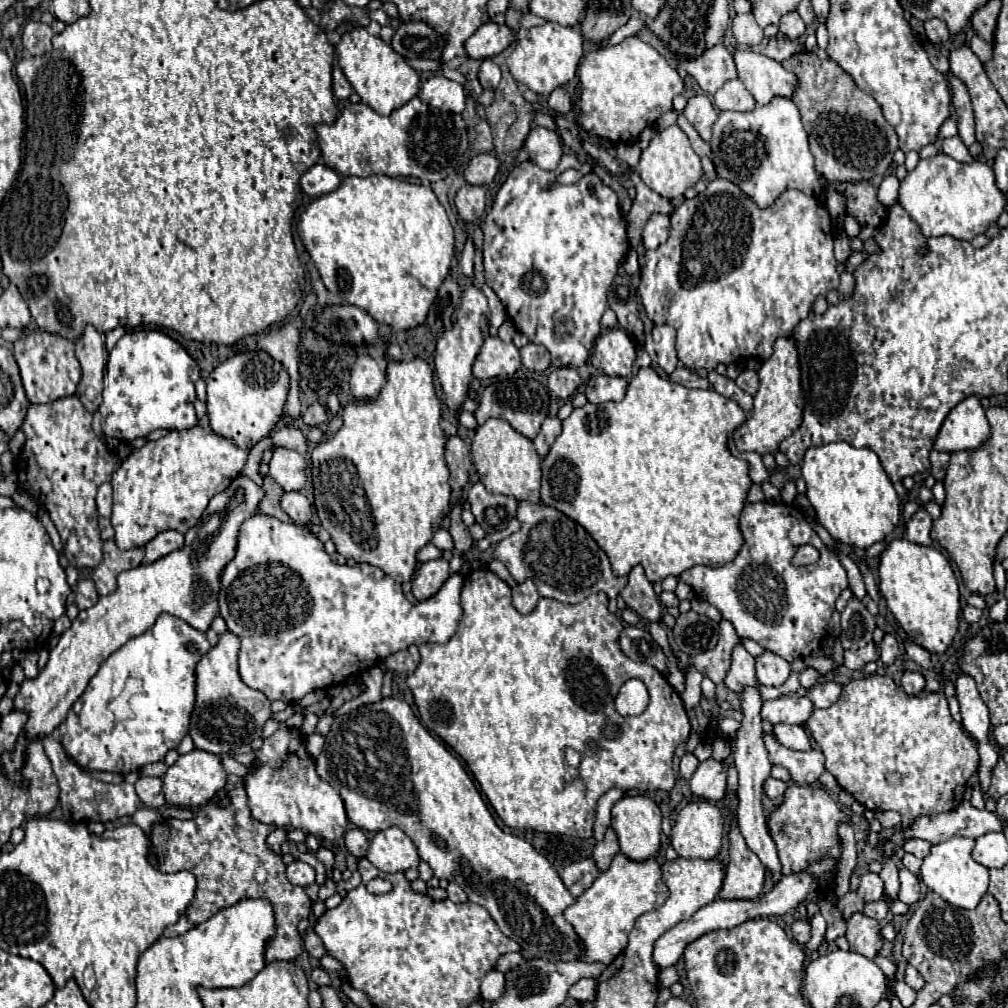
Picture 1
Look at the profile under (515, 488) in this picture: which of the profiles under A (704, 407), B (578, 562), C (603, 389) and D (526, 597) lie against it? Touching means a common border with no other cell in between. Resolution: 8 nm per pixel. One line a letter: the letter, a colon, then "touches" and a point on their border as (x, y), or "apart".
A: touches (540, 479)
B: touches (530, 502)
C: apart
D: apart

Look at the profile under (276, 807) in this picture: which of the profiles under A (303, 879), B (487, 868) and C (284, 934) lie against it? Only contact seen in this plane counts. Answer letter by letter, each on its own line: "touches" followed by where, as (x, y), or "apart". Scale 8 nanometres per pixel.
A: apart
B: touches (335, 790)
C: touches (251, 813)

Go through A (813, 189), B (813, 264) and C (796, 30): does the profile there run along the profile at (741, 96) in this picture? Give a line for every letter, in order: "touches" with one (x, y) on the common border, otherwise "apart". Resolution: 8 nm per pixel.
A: touches (738, 110)
B: apart
C: apart

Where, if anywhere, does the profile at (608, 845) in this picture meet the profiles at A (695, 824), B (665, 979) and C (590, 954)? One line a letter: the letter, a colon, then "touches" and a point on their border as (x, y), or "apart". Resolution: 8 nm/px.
A: apart
B: apart
C: touches (611, 863)

